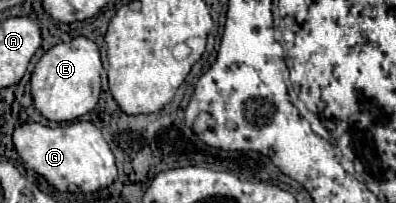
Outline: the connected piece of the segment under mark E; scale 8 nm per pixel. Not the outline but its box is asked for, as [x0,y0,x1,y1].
[32,37,100,121]

